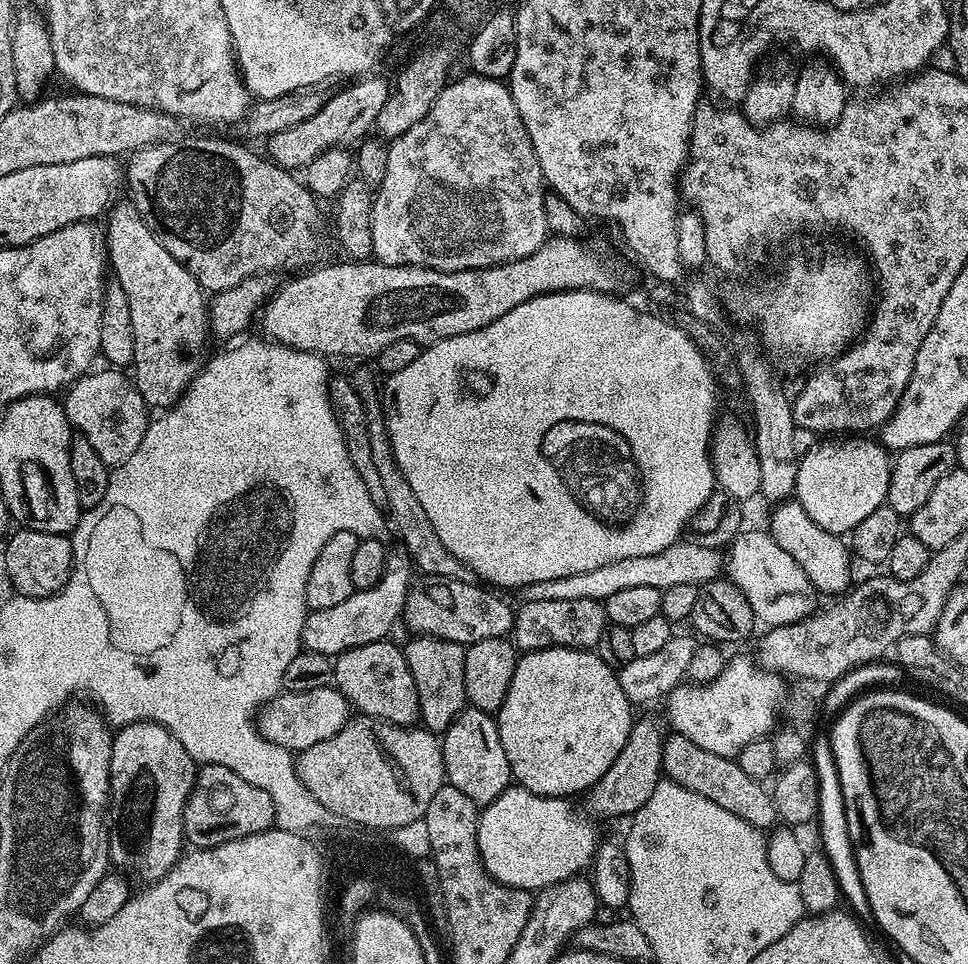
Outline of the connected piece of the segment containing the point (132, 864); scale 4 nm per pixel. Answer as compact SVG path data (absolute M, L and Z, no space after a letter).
M139 720L115 729L110 750L109 809L106 813L106 824L111 832L108 859L113 869L124 874L133 872L138 879L144 880L140 882L151 882L160 880L174 867L182 855L180 844L185 843L184 806L196 784L197 771L198 765L190 754L186 754L186 746L182 746L182 742L162 725Z

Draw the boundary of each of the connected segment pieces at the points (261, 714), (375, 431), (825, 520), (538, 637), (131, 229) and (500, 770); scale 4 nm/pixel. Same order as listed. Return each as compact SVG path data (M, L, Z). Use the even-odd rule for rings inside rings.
M334 686L301 692L281 691L256 713L256 731L263 740L282 746L293 754L305 752L318 742L326 742L350 719L348 699Z
M355 373L354 383L366 410L366 430L370 434L370 451L374 457L374 466L378 466L382 486L386 489L386 516L395 535L396 532L400 535L399 543L408 551L413 565L423 575L473 582L472 571L462 562L458 562L458 558L454 558L454 554L450 554L446 546L442 546L442 538L438 538L438 533L434 531L434 525L430 522L426 509L422 502L418 502L414 490L410 490L410 482L406 482L406 474L402 474L402 470L396 464L392 443L388 437L388 422L384 418L382 396L381 393L376 393L376 384L372 381L371 374Z
M866 436L850 437L815 444L799 459L798 478L795 479L794 496L806 514L822 529L839 536L851 533L863 518L883 507L891 472L891 455L879 441Z
M577 598L567 602L523 601L515 609L510 639L521 653L537 652L547 648L595 649L602 630L608 625L608 615L603 603L590 598Z
M130 202L115 203L106 216L106 260L115 283L126 290L126 302L130 302L130 322L134 326L134 358L131 367L136 368L134 383L138 394L152 410L167 410L180 401L180 395L192 385L192 380L206 363L204 351L210 341L208 304L200 283L166 251L166 246L154 238L150 226L138 214Z
M468 706L442 733L444 749L444 774L447 783L458 786L470 802L483 806L494 802L513 783L510 762L506 762L506 750L502 750L502 738L498 734L496 716Z

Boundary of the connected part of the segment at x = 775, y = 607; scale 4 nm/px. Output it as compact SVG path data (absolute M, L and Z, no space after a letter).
M747 532L737 536L727 549L727 579L746 594L746 602L750 602L750 610L754 610L761 625L775 626L807 620L817 611L818 596L802 566L798 566L798 562L794 562L794 558L790 558L778 542L774 542L771 532Z

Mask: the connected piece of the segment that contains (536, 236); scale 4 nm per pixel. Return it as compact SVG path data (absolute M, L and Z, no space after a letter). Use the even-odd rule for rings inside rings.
M467 74L461 80L453 79L444 85L442 94L430 106L430 114L410 126L403 134L388 144L386 158L386 178L375 189L370 214L371 237L373 238L372 256L379 263L390 266L418 266L433 268L443 272L457 272L471 268L494 268L497 264L513 264L515 260L534 254L544 241L549 239L548 223L546 222L546 185L544 175L538 166L538 158L534 154L534 146L530 142L530 134L526 134L526 126L518 114L518 106L514 106L511 87L504 80L491 80L488 76Z

